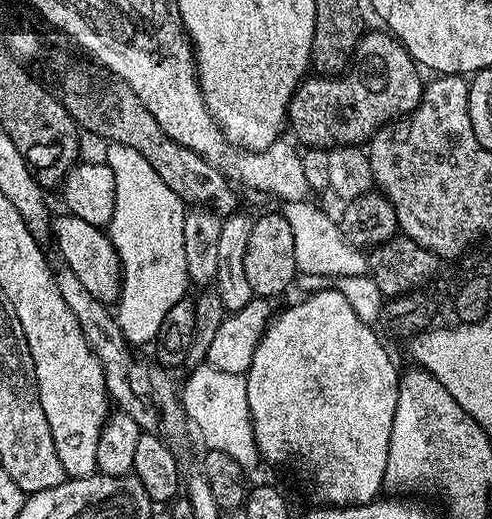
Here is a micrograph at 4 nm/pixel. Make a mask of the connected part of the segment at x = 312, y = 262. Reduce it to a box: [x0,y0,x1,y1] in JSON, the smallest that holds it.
[281,200,383,323]

